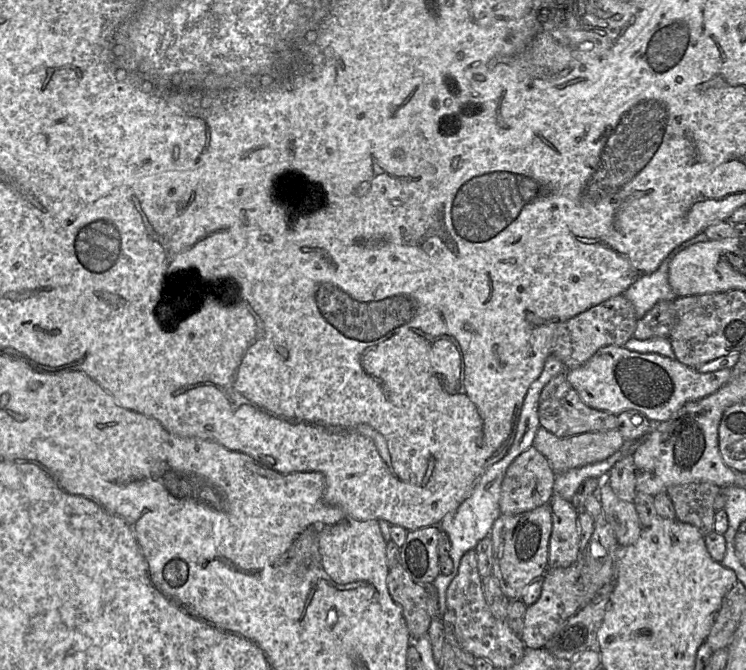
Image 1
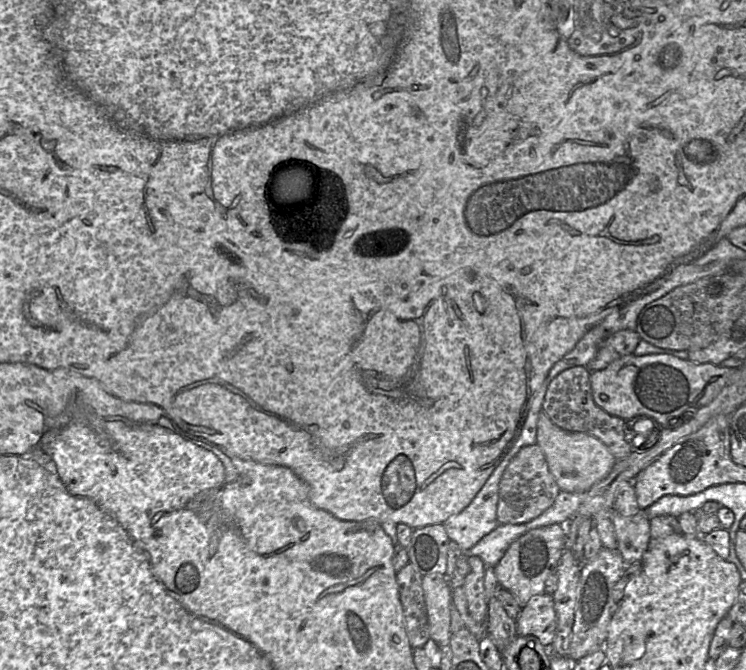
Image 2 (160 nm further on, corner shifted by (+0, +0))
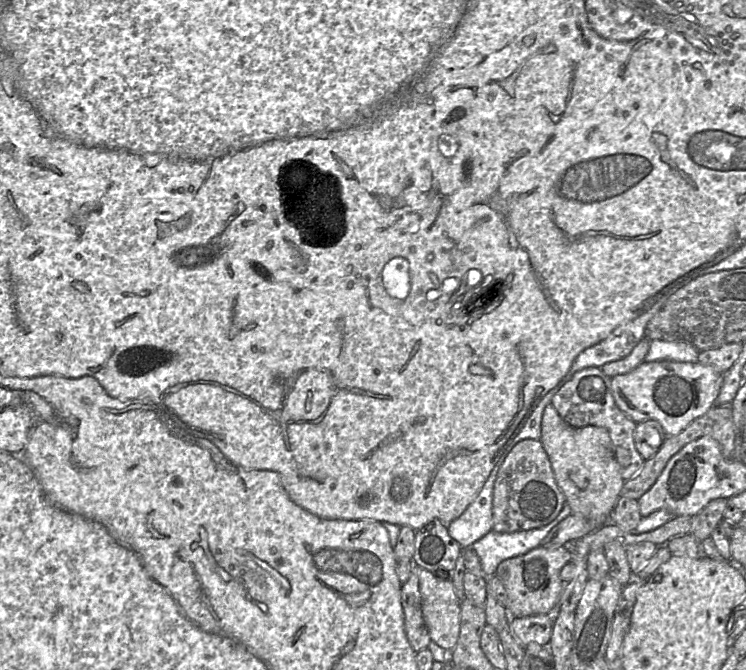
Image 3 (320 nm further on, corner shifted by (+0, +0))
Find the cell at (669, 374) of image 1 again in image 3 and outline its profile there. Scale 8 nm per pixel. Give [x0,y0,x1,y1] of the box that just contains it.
[611,360,723,436]

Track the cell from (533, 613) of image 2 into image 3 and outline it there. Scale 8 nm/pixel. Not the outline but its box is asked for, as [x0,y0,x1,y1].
[510,613,553,647]

